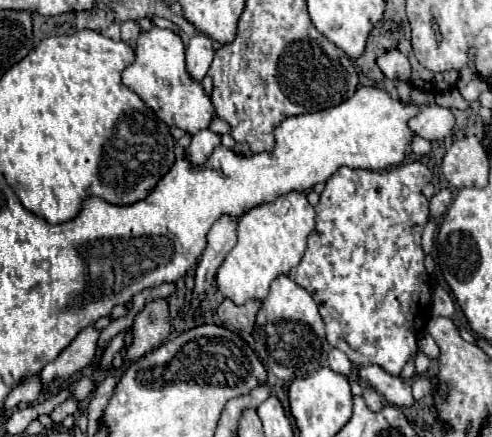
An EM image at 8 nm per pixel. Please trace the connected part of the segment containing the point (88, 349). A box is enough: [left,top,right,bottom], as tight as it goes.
[39,327,99,393]

